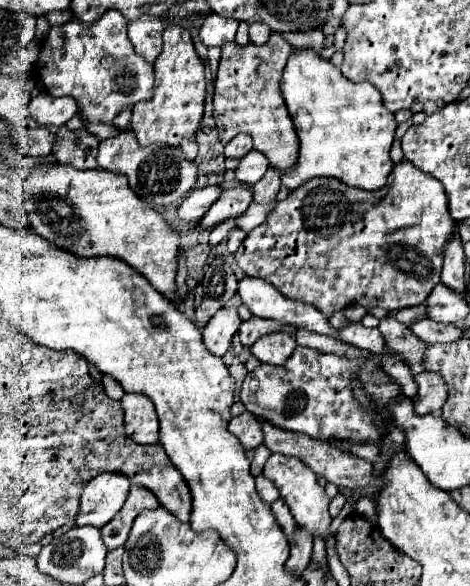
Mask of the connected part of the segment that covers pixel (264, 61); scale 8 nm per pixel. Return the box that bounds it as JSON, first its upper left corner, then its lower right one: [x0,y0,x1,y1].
[214,34,298,170]

